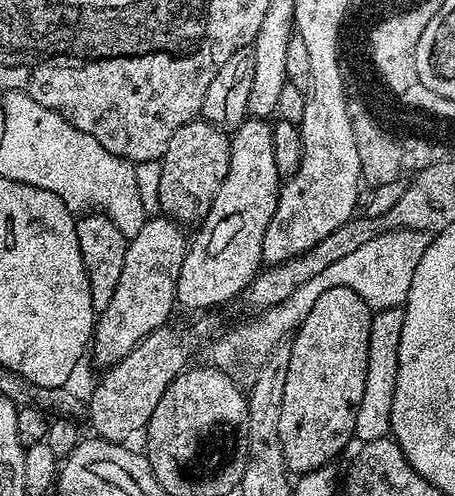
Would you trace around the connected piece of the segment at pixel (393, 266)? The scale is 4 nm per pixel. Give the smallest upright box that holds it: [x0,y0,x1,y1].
[209,228,428,374]

